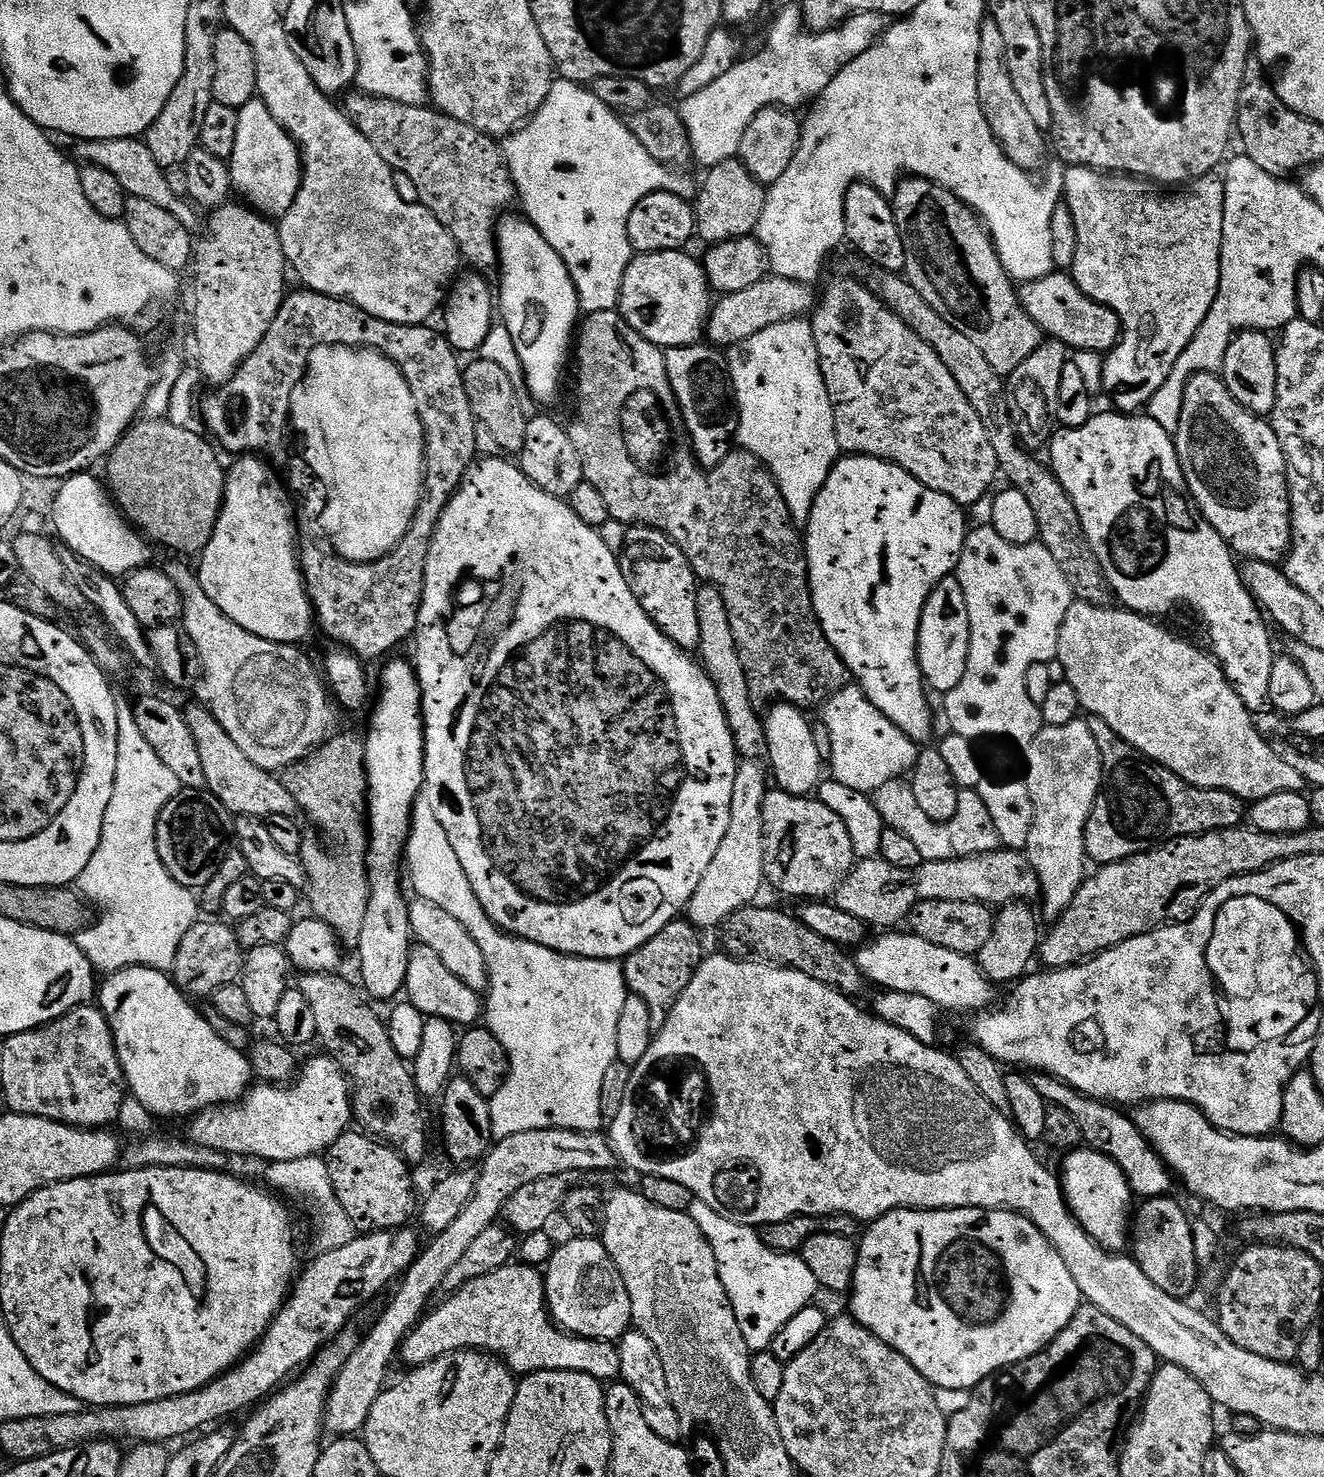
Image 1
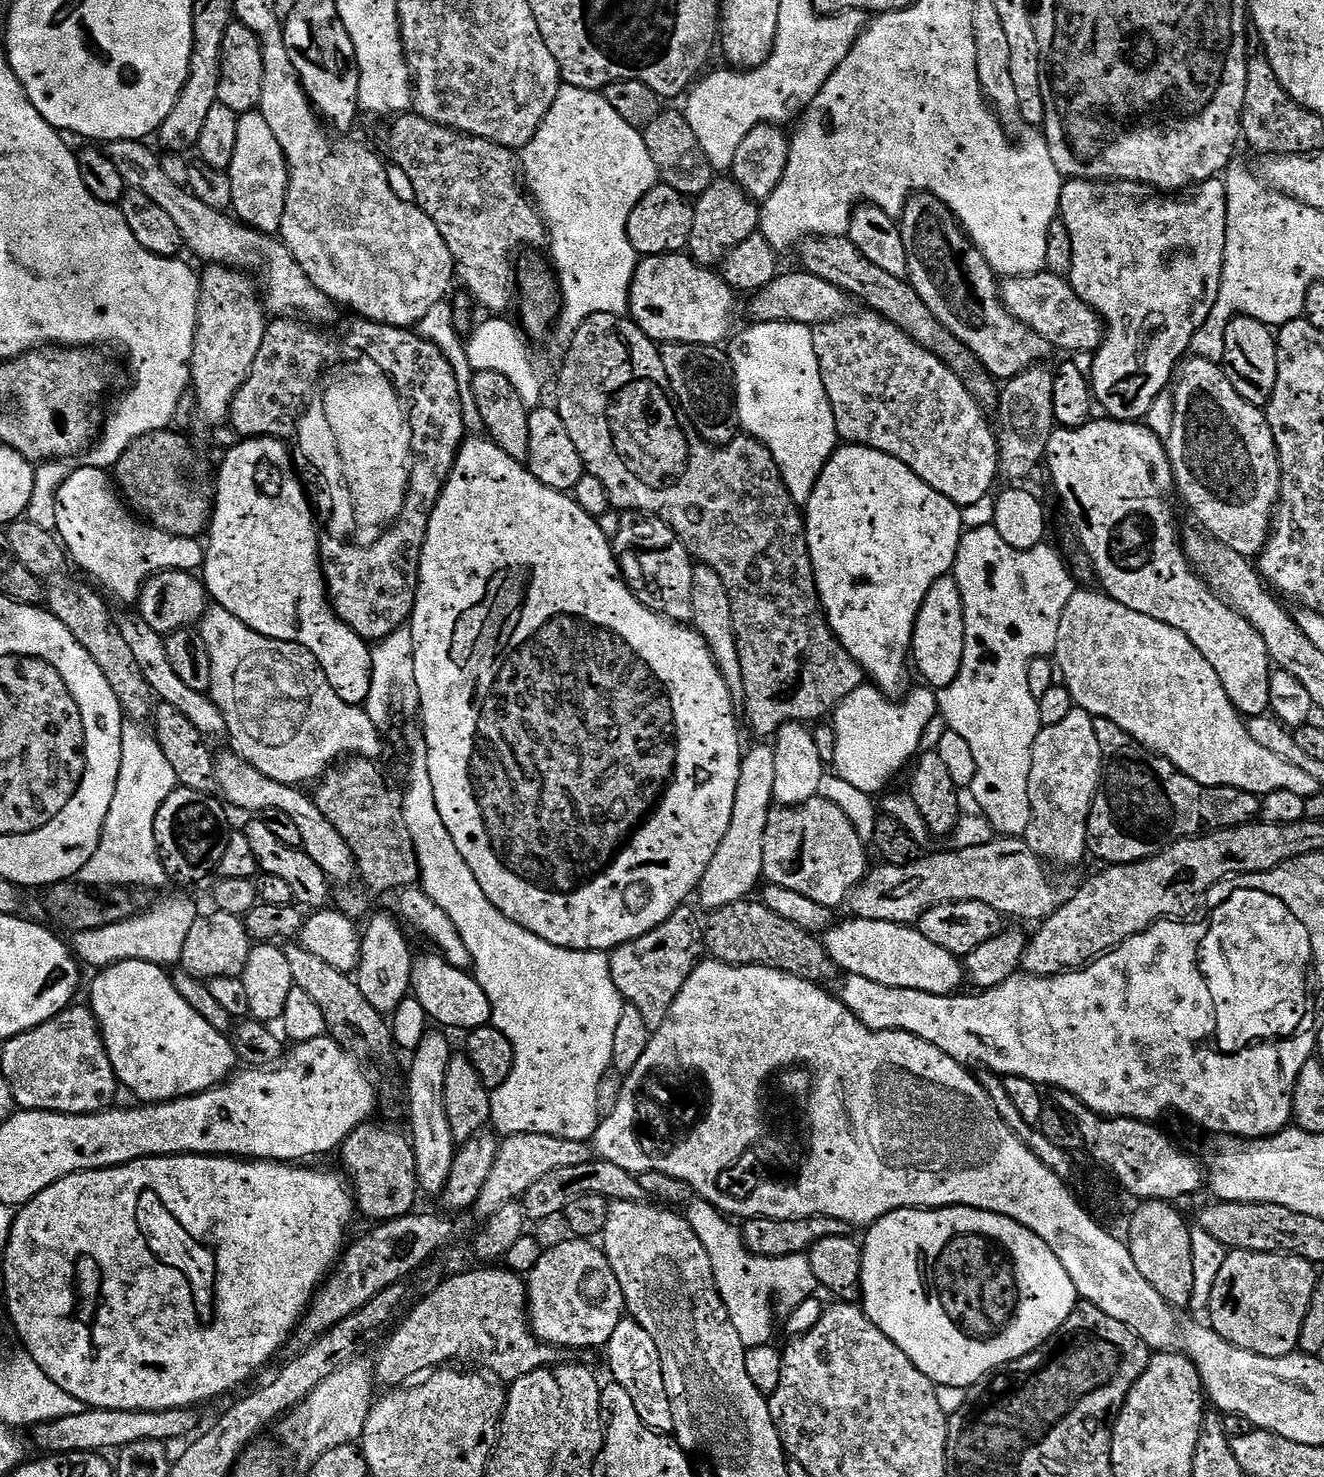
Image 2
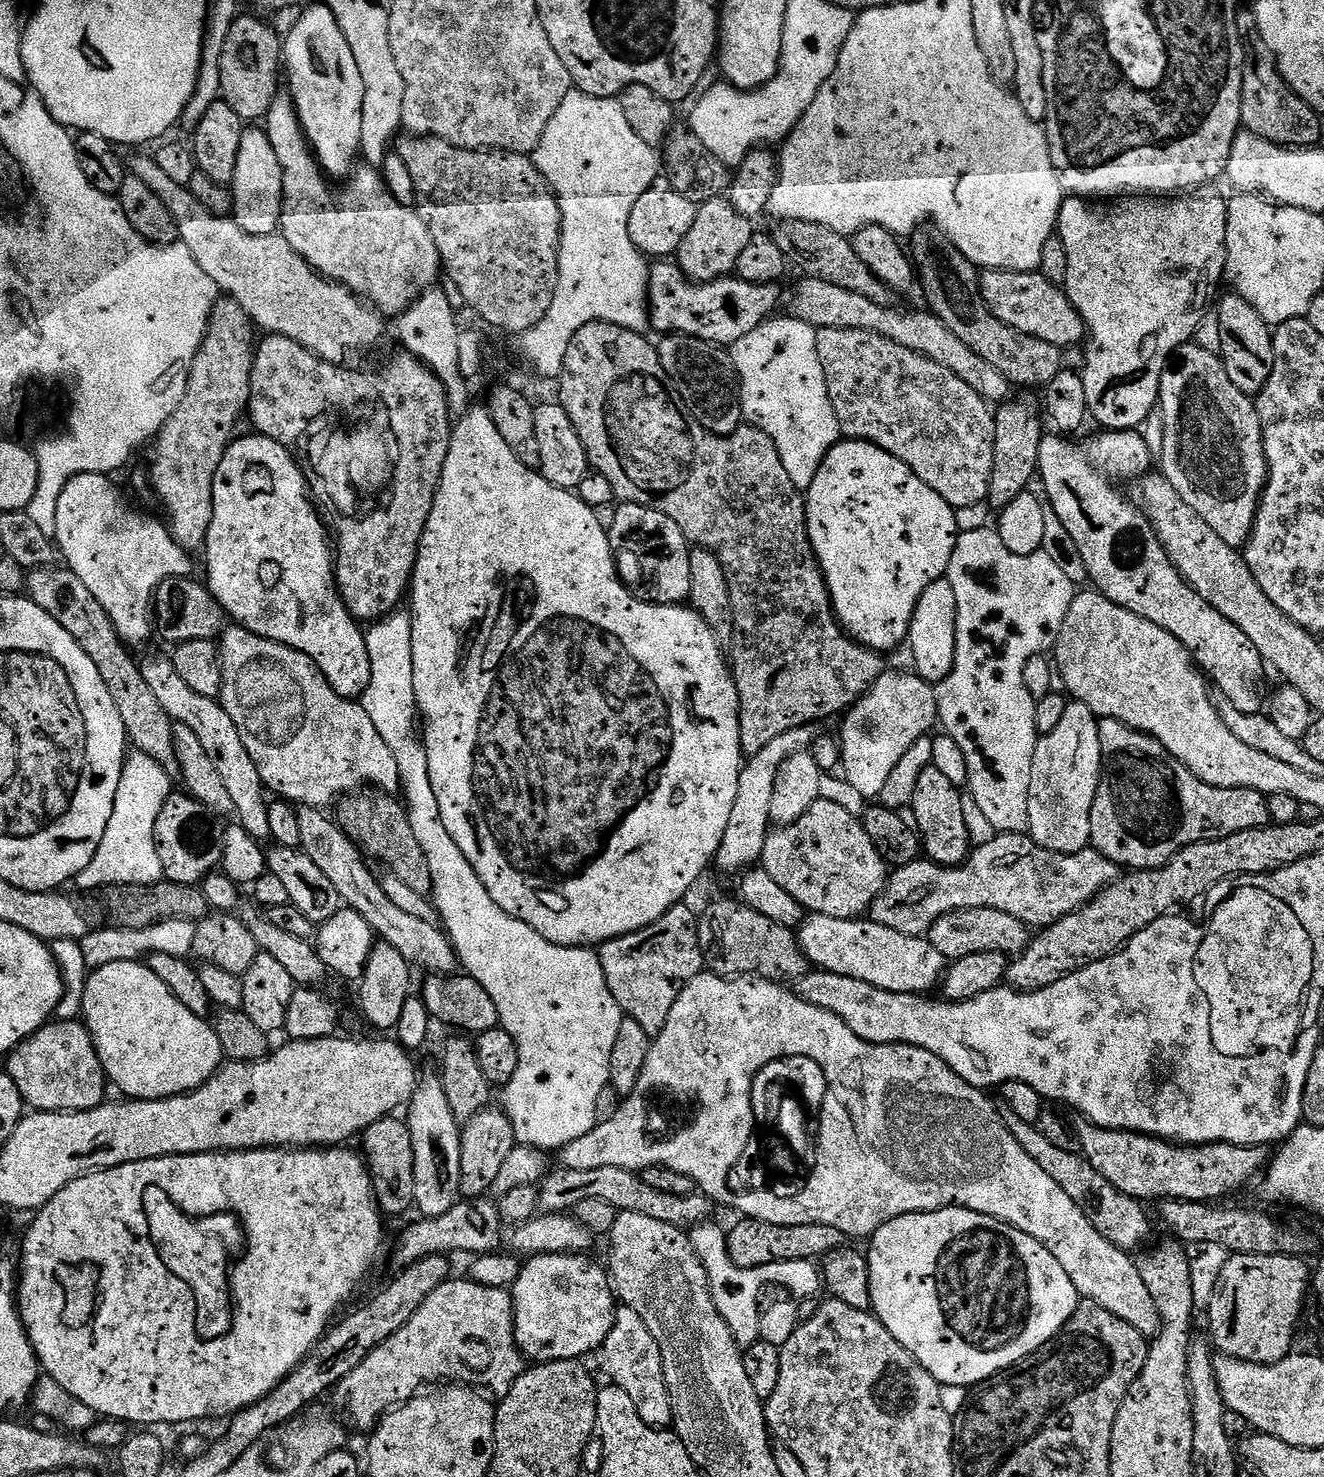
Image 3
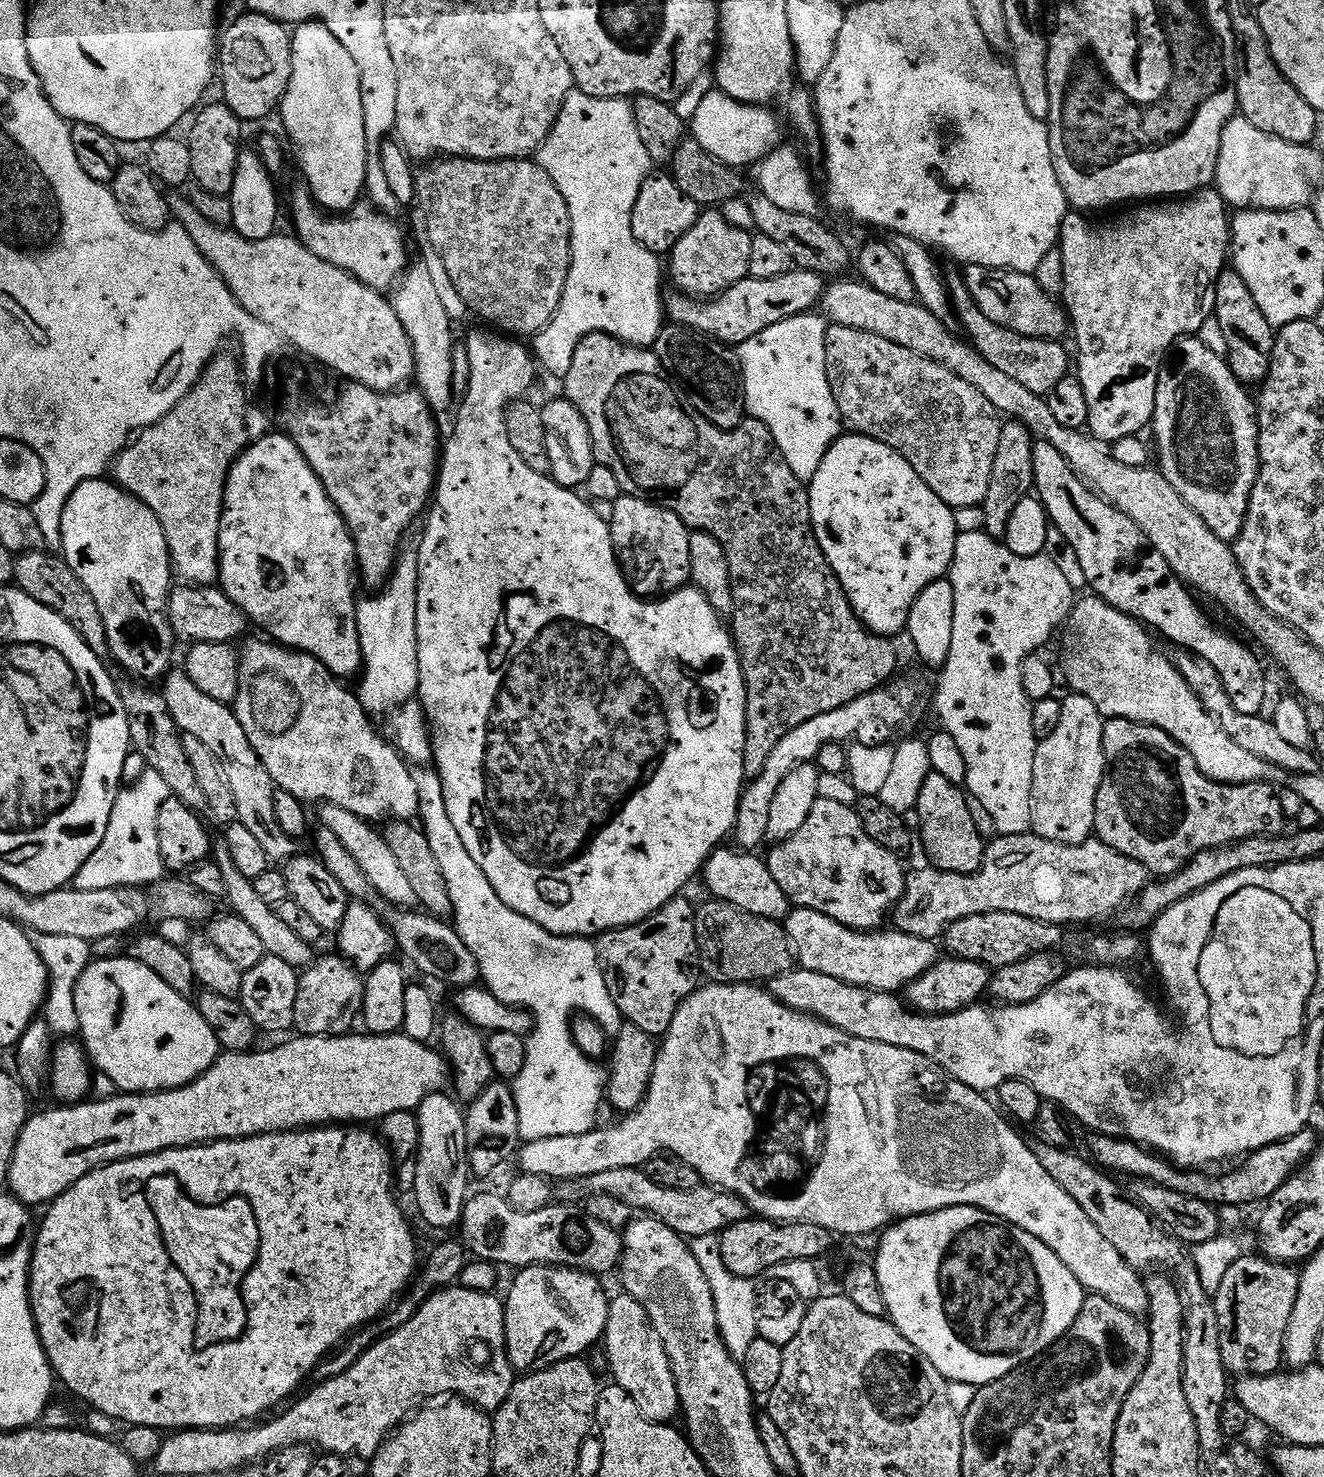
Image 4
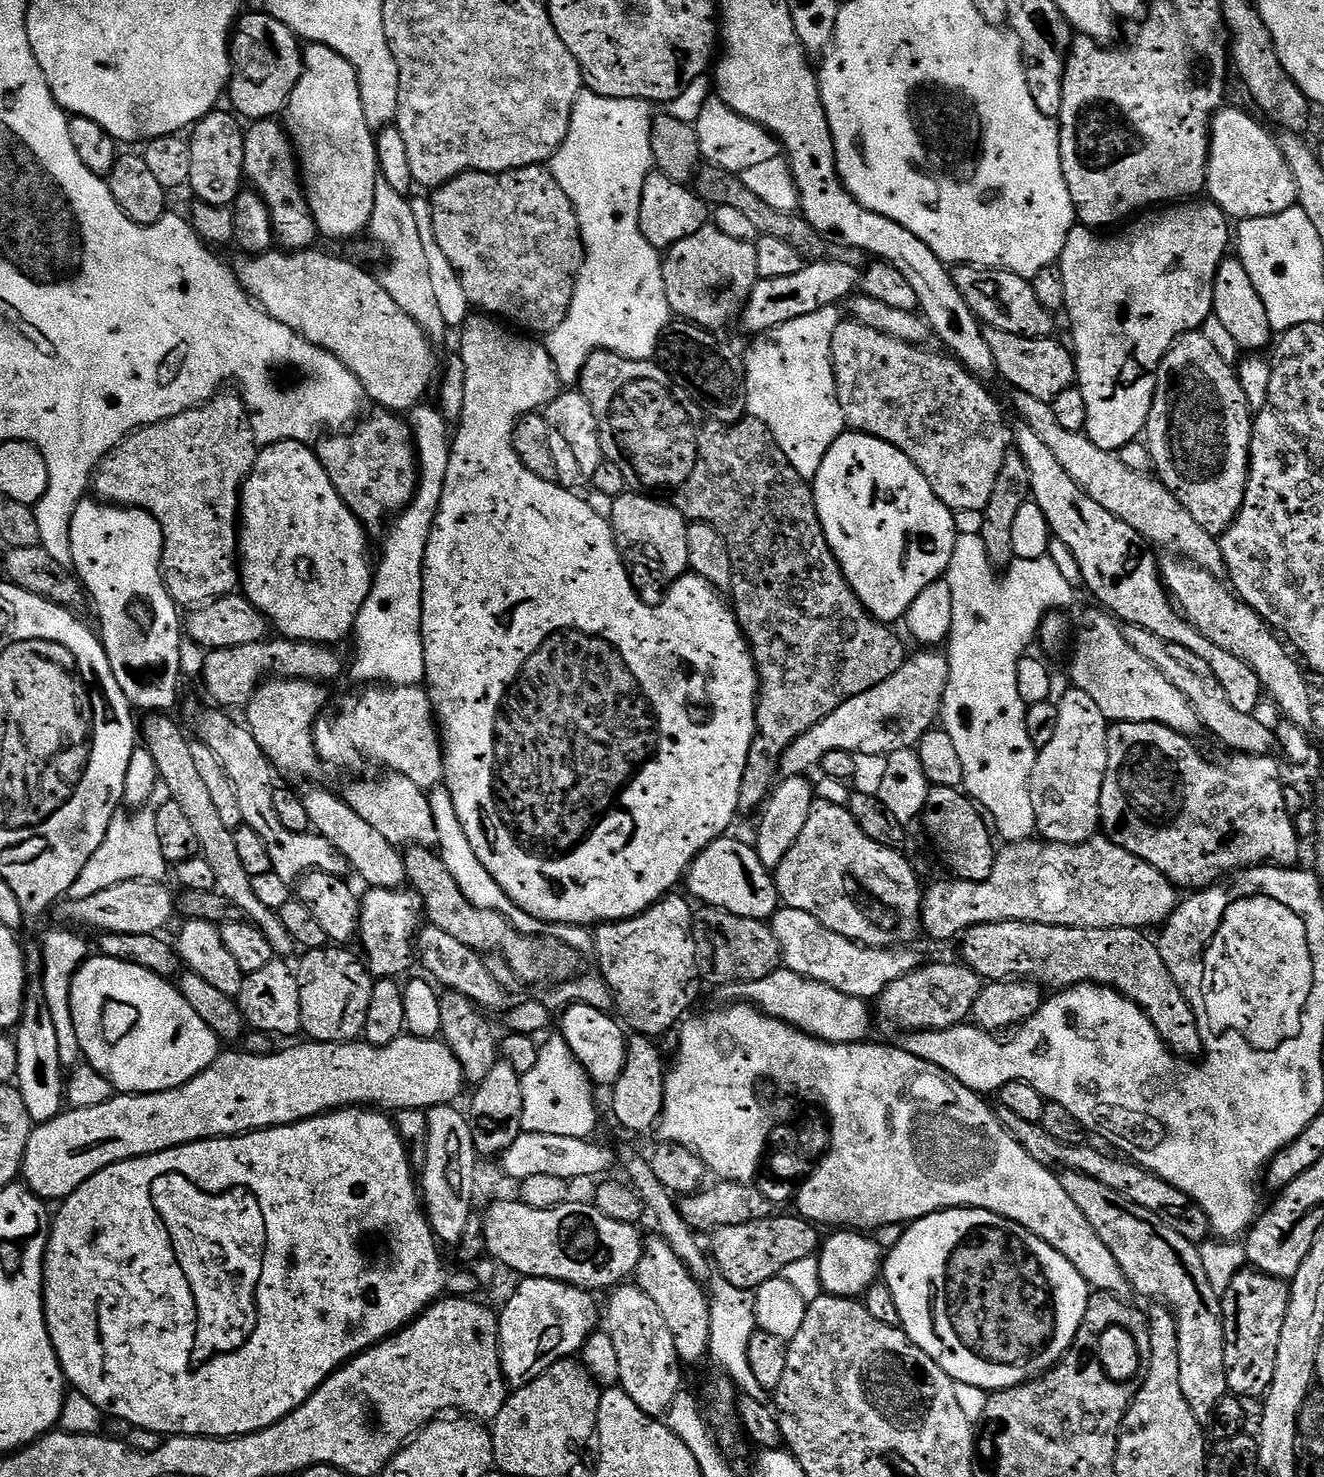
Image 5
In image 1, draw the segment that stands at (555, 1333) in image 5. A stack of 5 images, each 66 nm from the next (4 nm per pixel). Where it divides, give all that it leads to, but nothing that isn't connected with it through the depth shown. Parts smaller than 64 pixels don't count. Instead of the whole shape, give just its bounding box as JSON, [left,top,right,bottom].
[542,1239,633,1342]

